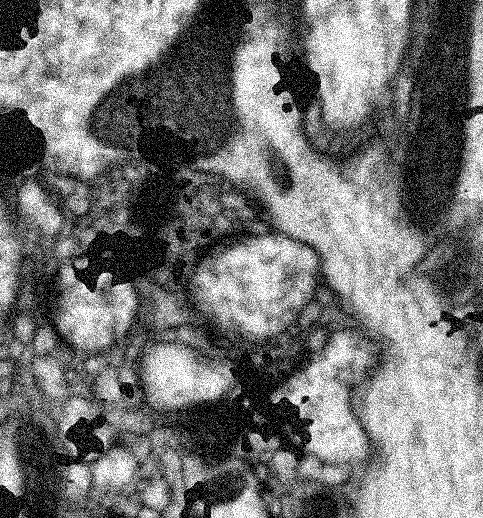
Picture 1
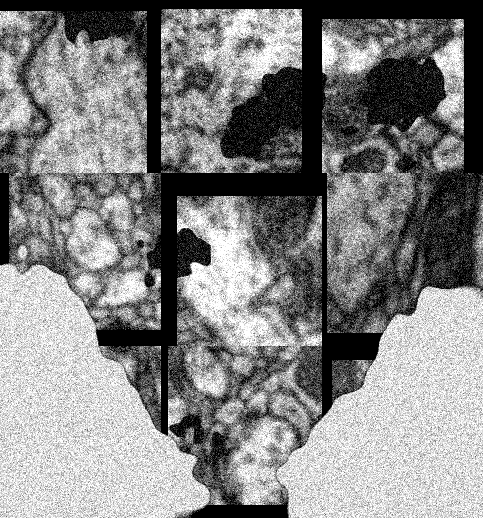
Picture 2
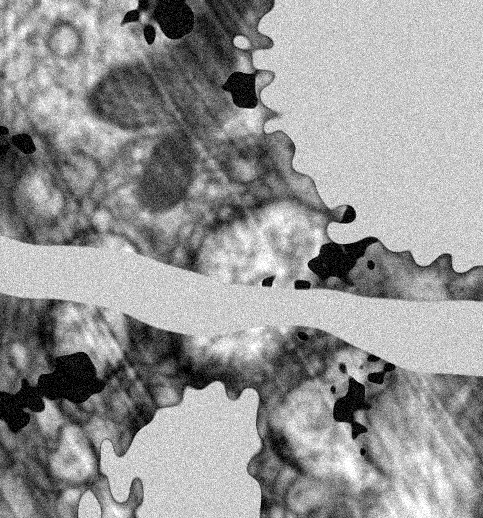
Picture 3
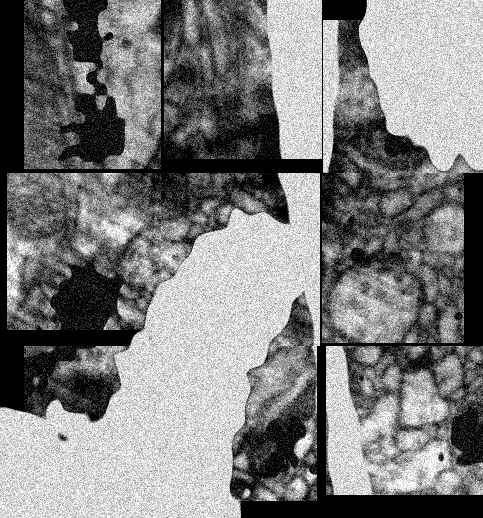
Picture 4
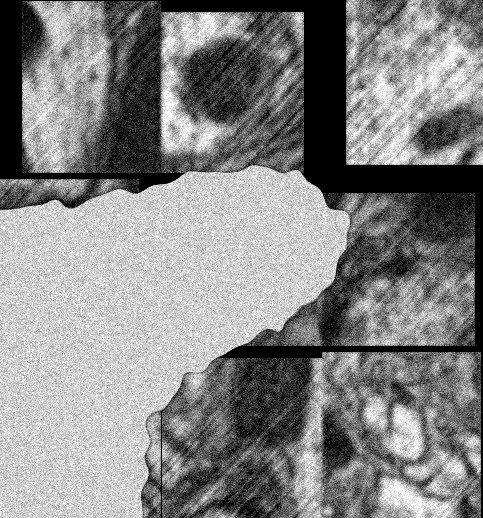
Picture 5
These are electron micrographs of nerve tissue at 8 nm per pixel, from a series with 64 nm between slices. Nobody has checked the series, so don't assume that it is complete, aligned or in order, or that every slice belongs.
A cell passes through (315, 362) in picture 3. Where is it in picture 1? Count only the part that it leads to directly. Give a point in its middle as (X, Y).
(315, 341)

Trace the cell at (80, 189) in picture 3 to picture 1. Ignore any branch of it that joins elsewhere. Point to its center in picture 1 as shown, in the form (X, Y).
(79, 202)

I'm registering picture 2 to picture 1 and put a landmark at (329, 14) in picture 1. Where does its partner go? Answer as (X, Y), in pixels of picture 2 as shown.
(333, 174)

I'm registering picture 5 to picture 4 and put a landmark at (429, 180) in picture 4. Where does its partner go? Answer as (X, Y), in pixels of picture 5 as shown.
(24, 191)

